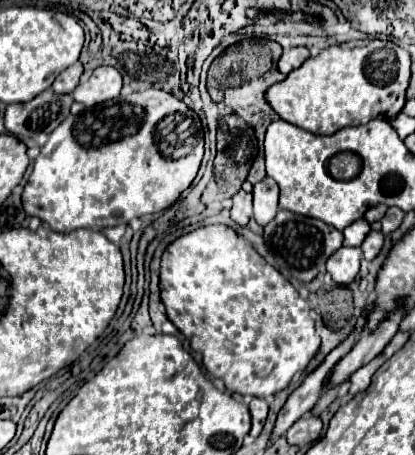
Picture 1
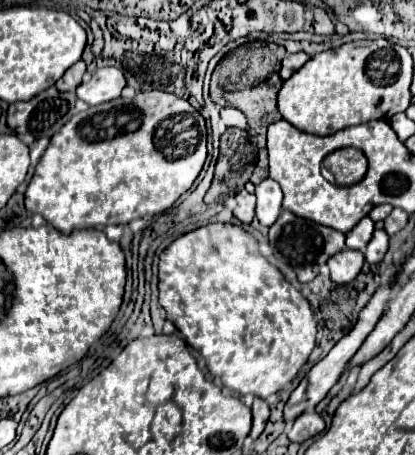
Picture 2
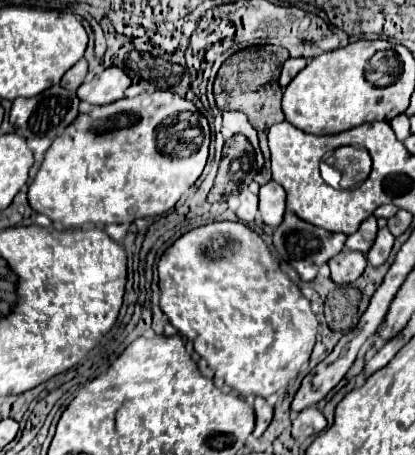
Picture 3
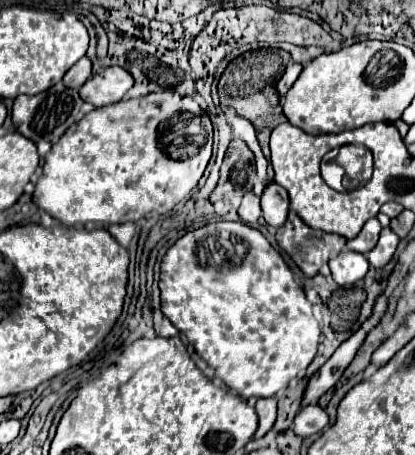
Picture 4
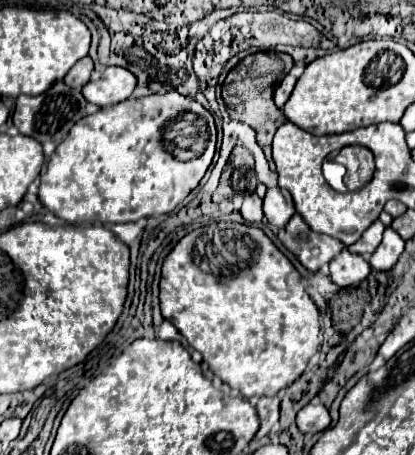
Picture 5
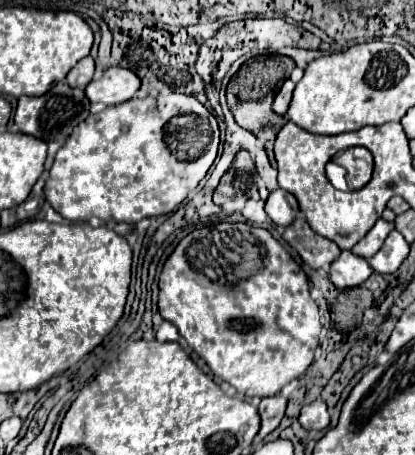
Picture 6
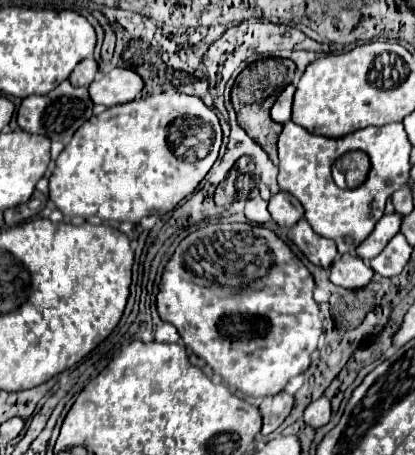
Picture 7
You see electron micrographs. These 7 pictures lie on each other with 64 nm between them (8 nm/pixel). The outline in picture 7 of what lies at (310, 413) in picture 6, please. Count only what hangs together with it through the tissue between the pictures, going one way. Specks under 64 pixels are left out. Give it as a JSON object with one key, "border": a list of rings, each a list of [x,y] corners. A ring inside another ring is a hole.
{"border":[[[322,396],[322,398],[314,400],[312,404],[308,404],[302,420],[312,428],[320,428],[320,426],[328,424],[328,420],[330,420],[330,400]]]}

